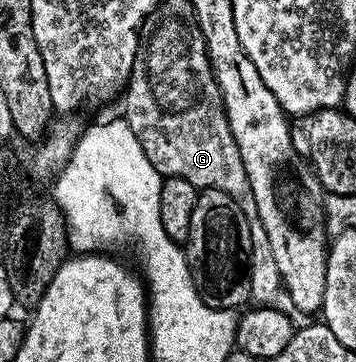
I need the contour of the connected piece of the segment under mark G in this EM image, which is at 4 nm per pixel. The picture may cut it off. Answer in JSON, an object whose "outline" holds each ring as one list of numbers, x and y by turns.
{"outline":[[187,16,176,17,173,21,164,21,152,34,147,34,135,63,132,64,132,75,123,90,123,120,128,122,130,131,138,139,146,159,158,172,161,178,181,177,186,179,198,191,217,189,226,191,238,203,242,215,246,215,246,223,250,223,250,298,257,306,268,307,276,296,281,296,282,282,278,263,274,263,274,255,270,251,270,239,266,239,266,227,258,219,258,207,254,203,254,191,250,191,250,179,246,175,246,167,242,163,242,155,238,151,238,143,234,143,234,135,230,131,230,123,226,119,226,111,222,103,220,88,204,46,204,36]]}

